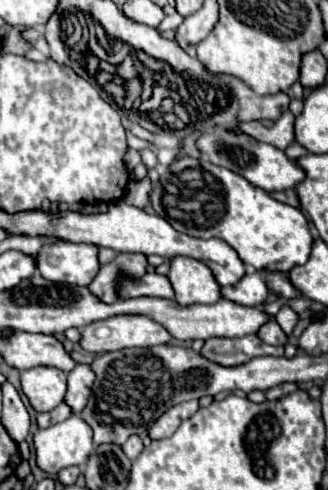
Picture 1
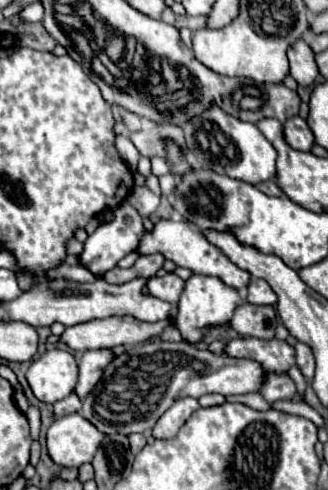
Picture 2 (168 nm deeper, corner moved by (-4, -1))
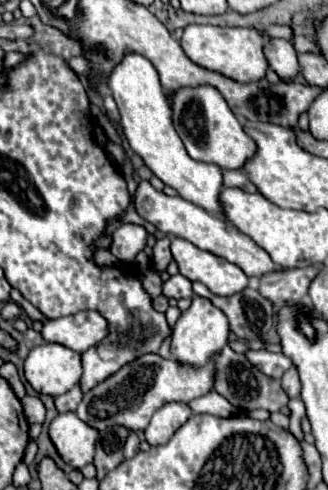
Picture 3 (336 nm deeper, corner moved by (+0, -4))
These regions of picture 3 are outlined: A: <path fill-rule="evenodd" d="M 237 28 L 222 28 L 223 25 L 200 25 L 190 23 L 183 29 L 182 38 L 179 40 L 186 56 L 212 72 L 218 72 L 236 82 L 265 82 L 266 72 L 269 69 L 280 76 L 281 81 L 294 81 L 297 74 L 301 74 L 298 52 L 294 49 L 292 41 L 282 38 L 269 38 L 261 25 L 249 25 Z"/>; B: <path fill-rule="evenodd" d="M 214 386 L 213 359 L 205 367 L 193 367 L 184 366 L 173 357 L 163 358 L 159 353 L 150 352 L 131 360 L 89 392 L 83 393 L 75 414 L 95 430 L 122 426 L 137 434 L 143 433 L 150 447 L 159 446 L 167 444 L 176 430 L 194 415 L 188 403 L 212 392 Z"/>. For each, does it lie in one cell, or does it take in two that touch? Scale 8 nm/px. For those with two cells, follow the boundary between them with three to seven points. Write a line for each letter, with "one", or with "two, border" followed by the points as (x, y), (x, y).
A: two, border (270, 38), (263, 48), (263, 54), (270, 68)
B: two, border (187, 403), (179, 401), (164, 403), (151, 416), (143, 433)

